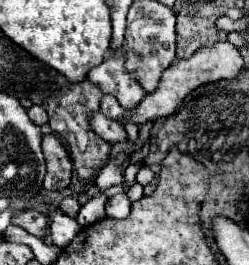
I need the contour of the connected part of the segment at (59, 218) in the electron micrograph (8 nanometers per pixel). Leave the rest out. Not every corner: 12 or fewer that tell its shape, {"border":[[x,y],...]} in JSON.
{"border":[[60,209],[50,213],[50,237],[66,247],[80,231],[76,219]]}

